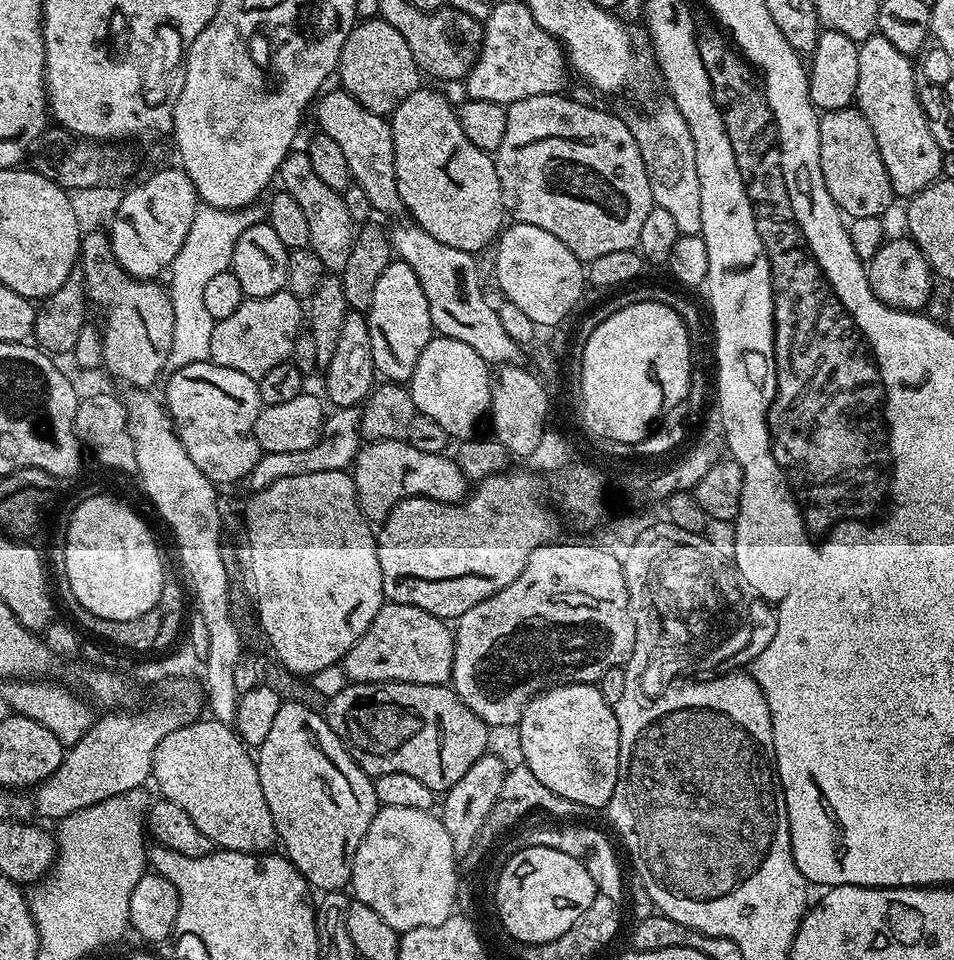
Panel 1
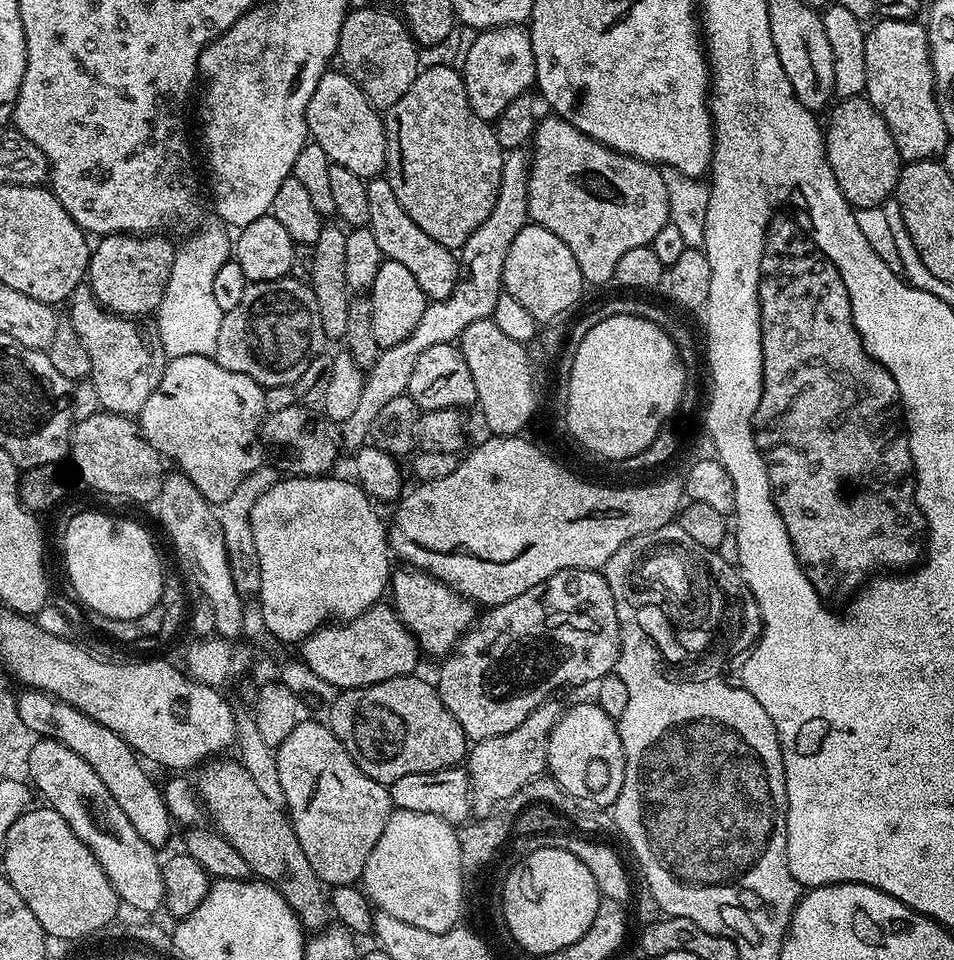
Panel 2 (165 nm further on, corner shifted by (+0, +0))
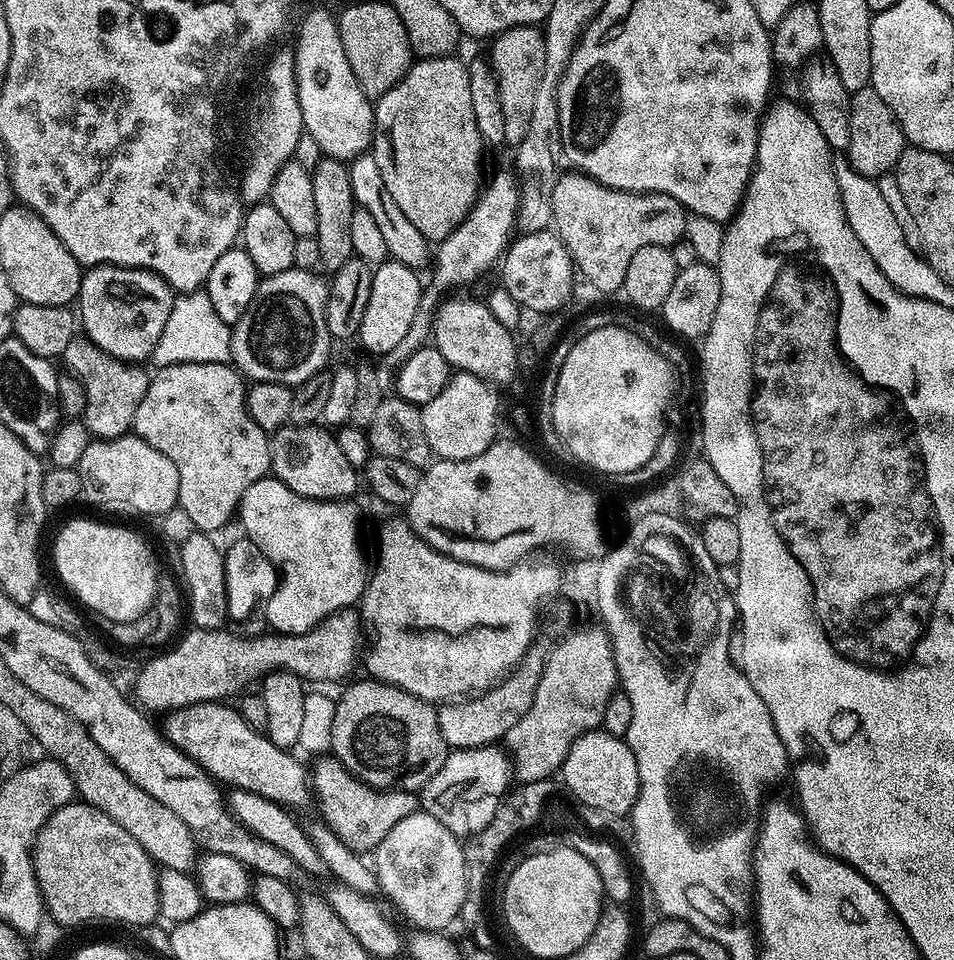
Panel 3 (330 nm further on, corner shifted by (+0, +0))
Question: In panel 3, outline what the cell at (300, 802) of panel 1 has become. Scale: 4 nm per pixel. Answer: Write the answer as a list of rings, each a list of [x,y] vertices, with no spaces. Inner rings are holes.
[[[324,754],[313,768],[310,768],[310,792],[314,804],[320,807],[319,815],[334,835],[342,840],[354,852],[368,854],[375,850],[410,814],[418,811],[418,796],[413,792],[396,792],[400,790],[381,790],[363,784],[361,780],[348,772],[341,760],[331,754]]]

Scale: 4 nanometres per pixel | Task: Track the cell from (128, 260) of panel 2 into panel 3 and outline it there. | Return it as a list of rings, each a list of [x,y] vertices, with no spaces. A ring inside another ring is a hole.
[[[97,264],[80,278],[78,324],[83,335],[106,354],[119,360],[144,362],[162,338],[166,318],[170,318],[174,293],[165,280],[147,268],[122,268],[118,264]]]

